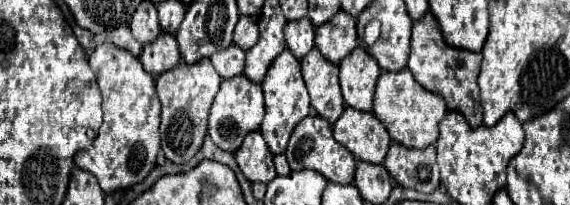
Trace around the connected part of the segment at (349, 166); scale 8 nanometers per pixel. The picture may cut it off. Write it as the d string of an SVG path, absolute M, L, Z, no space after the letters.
M308 115L302 119L302 123L298 127L294 127L290 141L288 141L286 157L288 157L290 169L294 169L294 171L314 169L314 171L322 173L328 181L340 183L340 185L348 185L354 181L354 171L356 171L354 155L346 147L336 143L336 139L332 137L330 123L320 115Z

